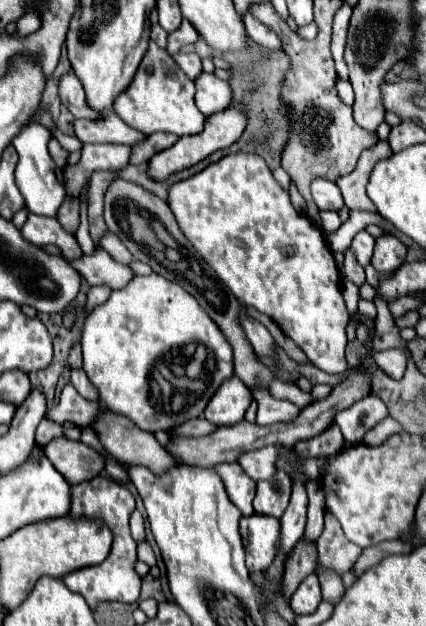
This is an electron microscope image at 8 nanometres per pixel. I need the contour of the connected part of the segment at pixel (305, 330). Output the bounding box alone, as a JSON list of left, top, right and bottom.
[168,152,350,374]

